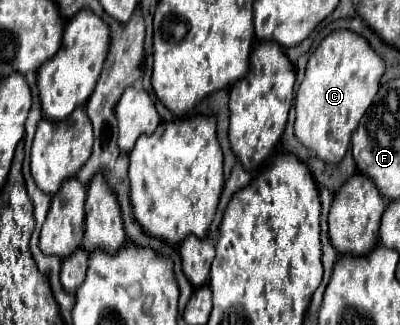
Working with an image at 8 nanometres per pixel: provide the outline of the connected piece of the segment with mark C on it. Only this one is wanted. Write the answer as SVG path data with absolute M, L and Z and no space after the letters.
M344 29L324 37L308 59L306 77L296 95L294 133L300 143L324 163L340 163L350 145L352 131L356 131L380 87L384 69L384 59L358 33Z

